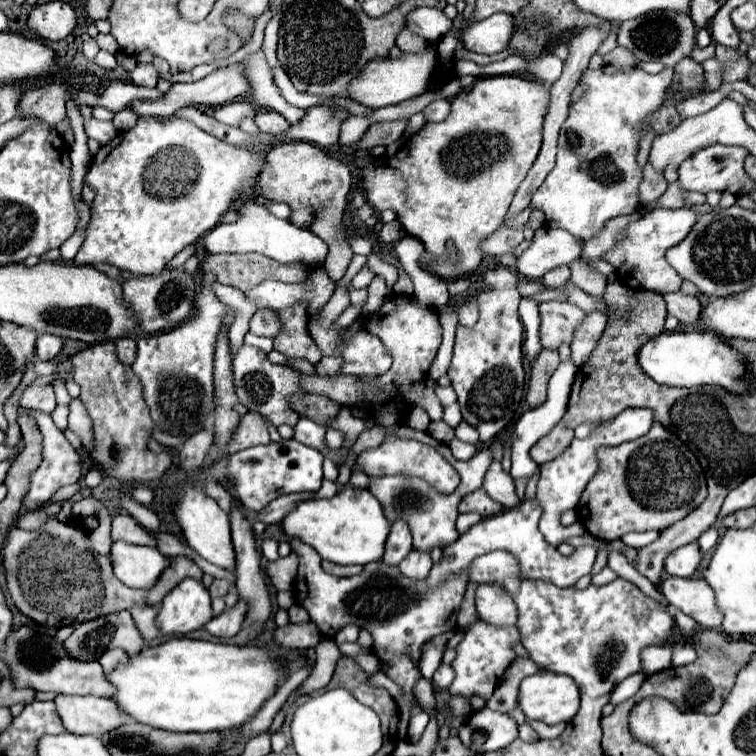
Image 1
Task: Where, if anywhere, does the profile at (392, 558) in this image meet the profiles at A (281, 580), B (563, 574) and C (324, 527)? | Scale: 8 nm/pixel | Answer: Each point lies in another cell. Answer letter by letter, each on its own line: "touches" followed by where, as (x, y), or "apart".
A: apart
B: touches (388, 564)
C: touches (386, 541)

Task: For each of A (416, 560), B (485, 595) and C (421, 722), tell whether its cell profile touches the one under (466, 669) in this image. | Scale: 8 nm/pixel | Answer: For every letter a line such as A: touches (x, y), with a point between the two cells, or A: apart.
A: apart
B: touches (496, 624)
C: apart

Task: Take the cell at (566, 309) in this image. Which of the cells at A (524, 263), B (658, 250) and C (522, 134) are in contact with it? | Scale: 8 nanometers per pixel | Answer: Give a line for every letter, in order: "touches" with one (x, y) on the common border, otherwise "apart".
A: apart
B: apart
C: apart

